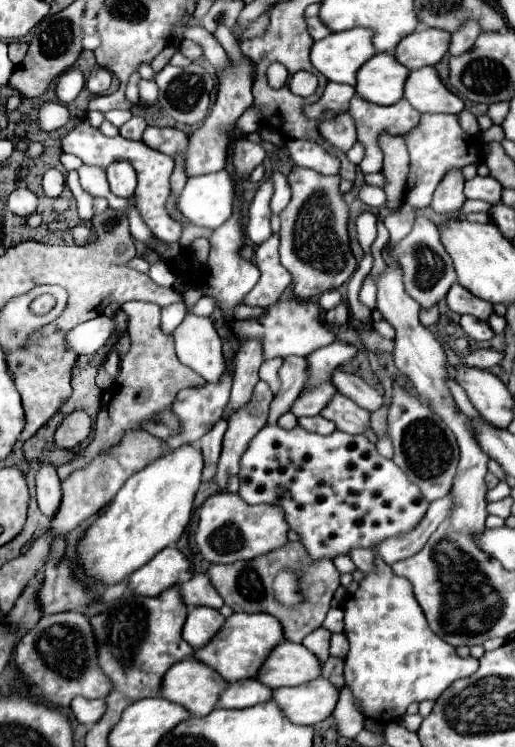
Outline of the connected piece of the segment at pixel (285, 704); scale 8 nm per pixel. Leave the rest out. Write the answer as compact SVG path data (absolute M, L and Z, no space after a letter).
M315 678L307 684L293 688L273 690L273 702L293 722L301 726L313 726L331 716L337 704L339 692L325 678Z

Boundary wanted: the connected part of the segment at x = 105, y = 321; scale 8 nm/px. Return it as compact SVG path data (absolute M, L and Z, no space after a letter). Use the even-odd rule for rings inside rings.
M97 316L93 320L87 320L85 324L79 324L65 336L65 346L73 352L81 354L95 354L99 348L105 346L105 342L115 332L115 320L107 316Z

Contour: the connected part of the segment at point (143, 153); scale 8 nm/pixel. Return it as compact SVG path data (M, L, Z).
M79 124L71 132L67 132L61 138L61 148L63 148L63 152L71 152L71 154L79 156L85 164L93 164L93 166L101 166L101 168L107 168L109 162L115 162L115 160L127 160L137 172L137 180L139 180L139 186L137 186L137 210L139 210L141 218L145 220L145 224L163 242L177 242L181 238L183 228L169 218L165 207L171 191L170 176L174 169L174 160L171 156L151 150L143 140L135 142L135 140L127 140L123 136L107 138L97 128L93 128L91 124Z

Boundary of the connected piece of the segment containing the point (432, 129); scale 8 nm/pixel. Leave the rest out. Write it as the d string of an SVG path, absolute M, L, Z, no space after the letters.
M421 114L421 122L409 132L407 136L407 148L411 156L411 168L407 178L407 194L405 202L415 208L425 208L431 204L433 192L437 184L443 180L447 170L459 170L467 164L479 166L483 160L483 142L479 136L469 138L455 114Z

